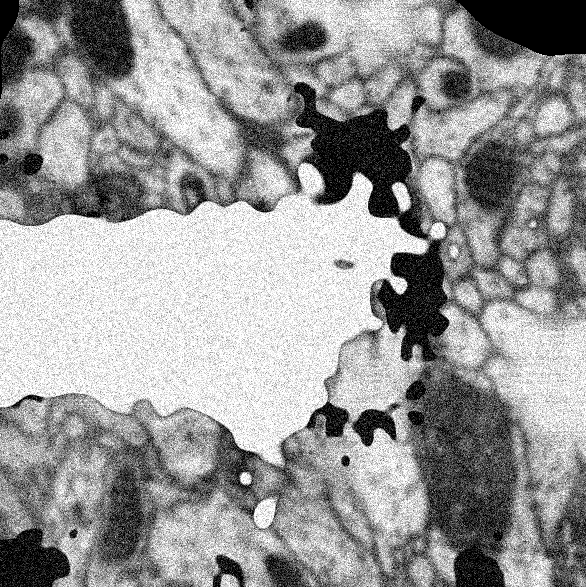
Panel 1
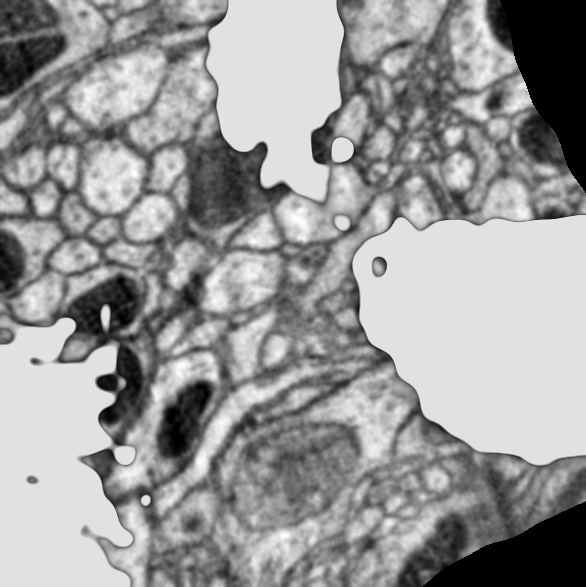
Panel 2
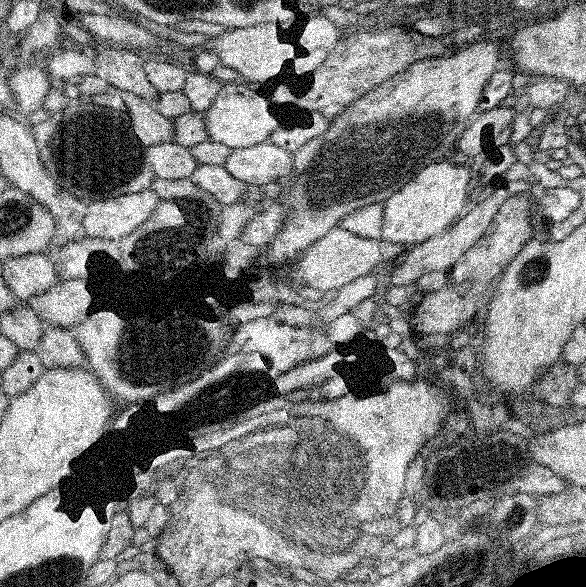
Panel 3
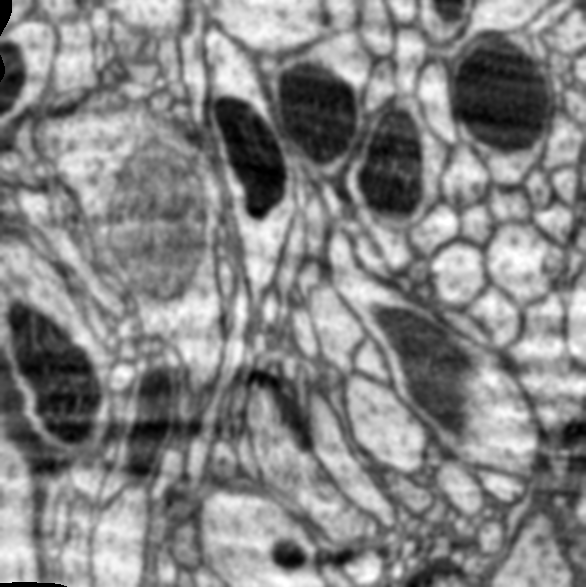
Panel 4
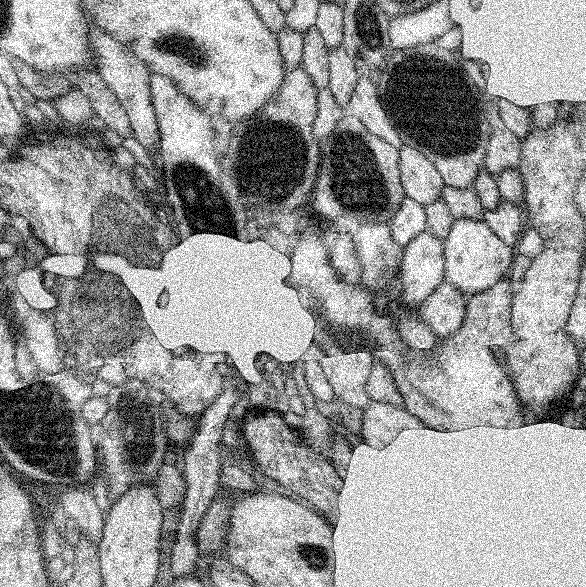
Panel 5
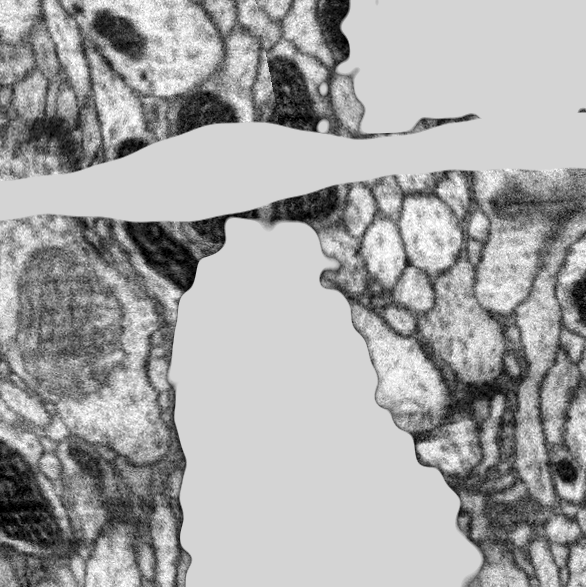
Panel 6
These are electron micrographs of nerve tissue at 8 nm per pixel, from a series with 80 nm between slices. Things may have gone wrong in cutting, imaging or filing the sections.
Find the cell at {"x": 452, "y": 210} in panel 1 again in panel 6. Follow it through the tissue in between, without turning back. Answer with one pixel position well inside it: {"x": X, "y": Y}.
{"x": 302, "y": 25}

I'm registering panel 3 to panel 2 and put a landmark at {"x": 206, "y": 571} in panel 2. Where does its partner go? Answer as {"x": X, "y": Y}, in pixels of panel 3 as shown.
{"x": 168, "y": 515}

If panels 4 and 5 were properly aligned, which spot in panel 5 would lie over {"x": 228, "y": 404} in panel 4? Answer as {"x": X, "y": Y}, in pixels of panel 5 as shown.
{"x": 226, "y": 429}

